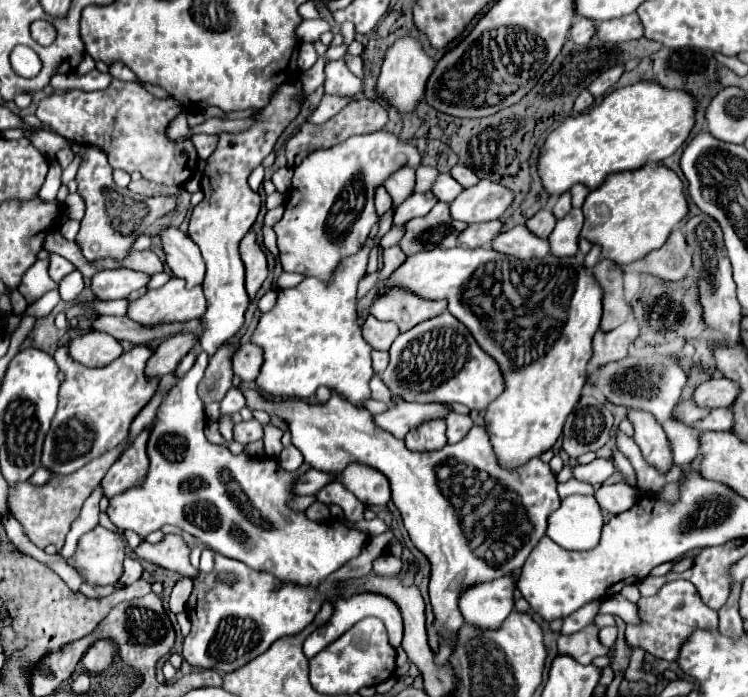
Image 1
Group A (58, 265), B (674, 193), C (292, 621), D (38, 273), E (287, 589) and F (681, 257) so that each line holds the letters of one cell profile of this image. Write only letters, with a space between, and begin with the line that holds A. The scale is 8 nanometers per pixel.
A
B
C E
D
F

